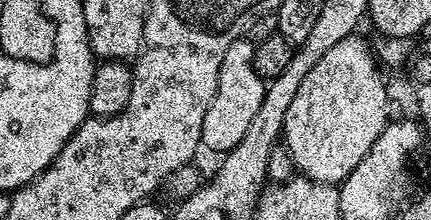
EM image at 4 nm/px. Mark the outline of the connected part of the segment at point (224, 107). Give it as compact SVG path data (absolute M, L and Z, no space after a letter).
M245 37L236 39L234 43L227 45L227 53L223 53L223 65L219 65L219 81L215 89L215 97L207 109L207 117L203 117L201 147L204 150L228 153L231 149L235 149L235 145L239 145L239 141L243 141L243 133L247 133L247 128L259 110L259 105L263 105L267 83L266 80L259 77L259 73L255 73L255 65L253 64L254 44L248 43L247 40L248 38Z

